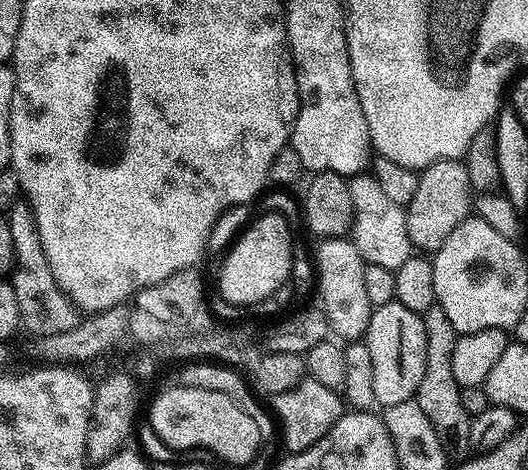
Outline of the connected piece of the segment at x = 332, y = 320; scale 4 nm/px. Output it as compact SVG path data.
M332 237L318 244L315 267L319 270L319 299L332 336L343 341L359 341L366 336L372 308L365 294L365 269L361 253L347 237Z

